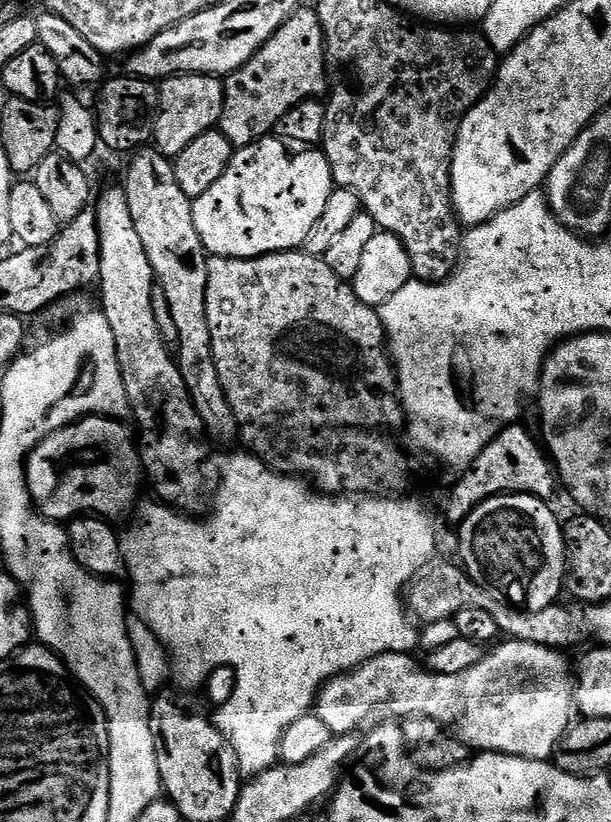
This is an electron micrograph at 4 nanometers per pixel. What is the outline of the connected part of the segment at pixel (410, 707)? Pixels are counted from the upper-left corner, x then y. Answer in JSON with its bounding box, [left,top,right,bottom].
[314,638,574,760]

